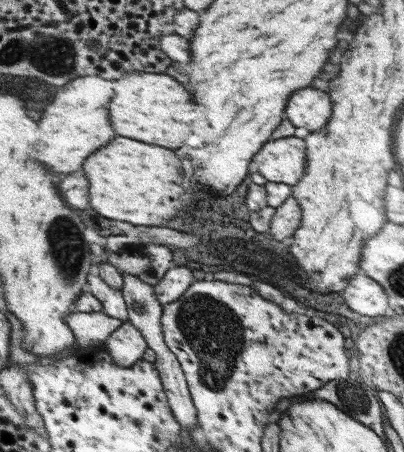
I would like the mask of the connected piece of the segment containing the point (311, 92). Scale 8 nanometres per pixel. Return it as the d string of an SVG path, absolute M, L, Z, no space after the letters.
M318 88L300 89L290 99L286 117L296 126L308 132L324 130L333 118L333 99Z

